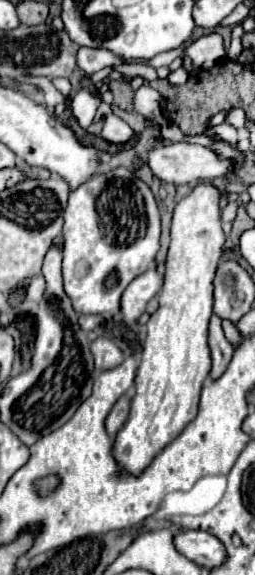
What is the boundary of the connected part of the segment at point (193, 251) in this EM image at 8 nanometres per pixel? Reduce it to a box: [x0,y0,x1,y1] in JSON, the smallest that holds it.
[113,181,225,477]

